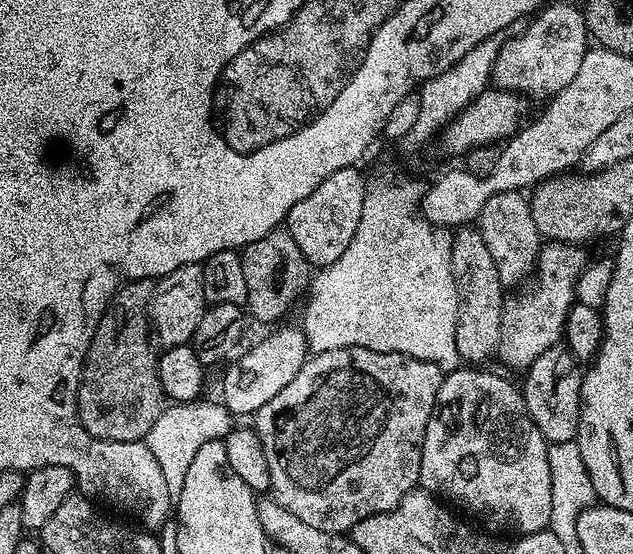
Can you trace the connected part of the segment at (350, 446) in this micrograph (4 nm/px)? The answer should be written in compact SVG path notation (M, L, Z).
M350 346L311 354L297 372L297 376L293 376L293 380L289 380L289 384L285 384L285 388L281 388L281 392L273 396L273 400L269 400L253 415L253 428L261 440L261 448L265 448L265 460L269 460L270 493L275 501L289 508L289 512L293 512L293 516L298 516L305 524L310 524L313 528L321 528L321 532L341 535L346 535L361 520L369 516L397 508L401 499L419 486L425 432L444 377L444 371L440 370L437 364L410 358L397 352L373 352L369 348Z

